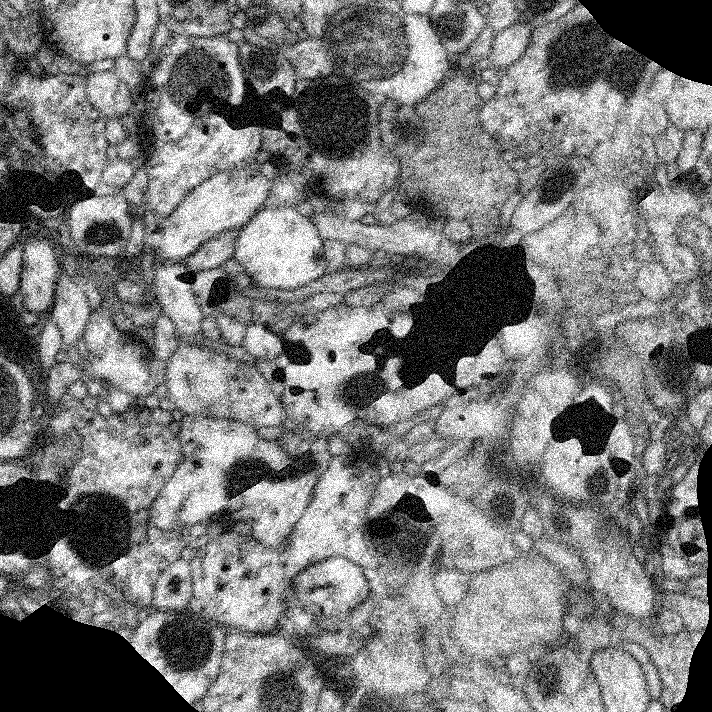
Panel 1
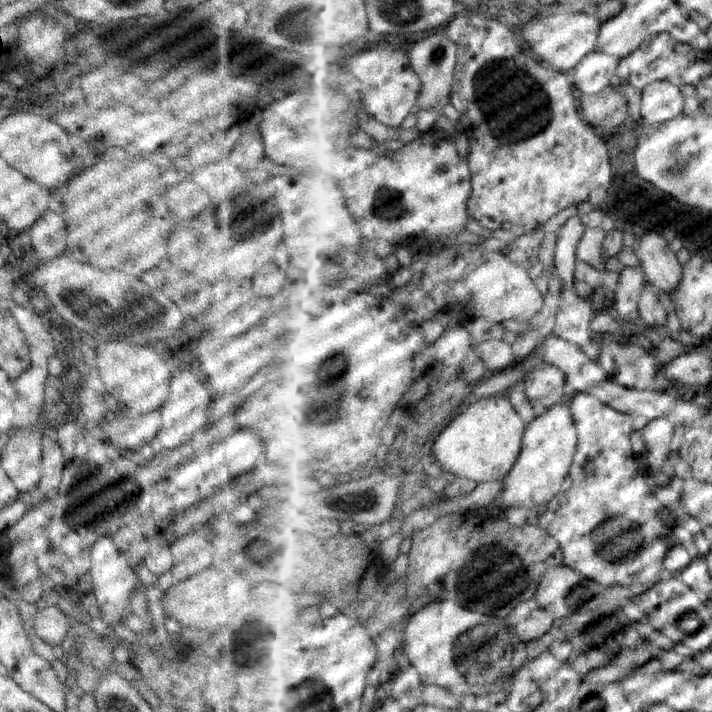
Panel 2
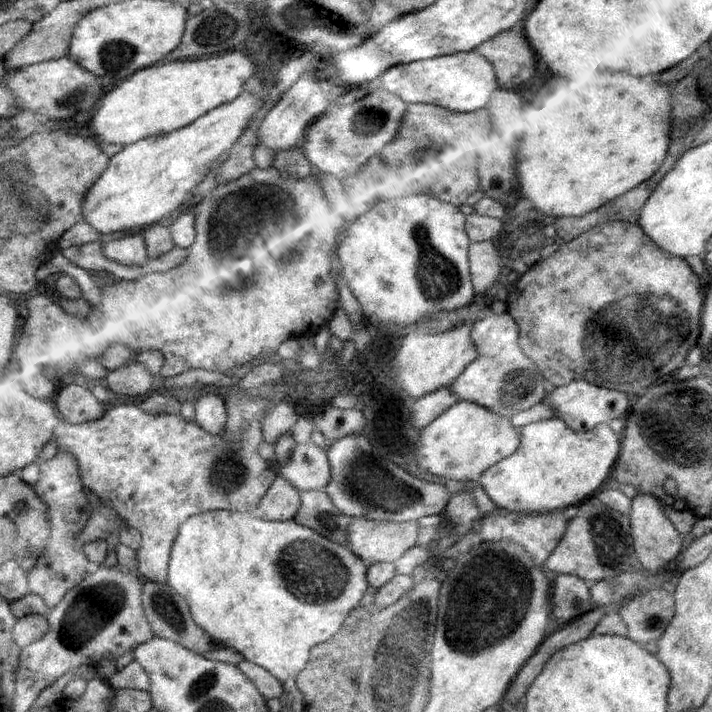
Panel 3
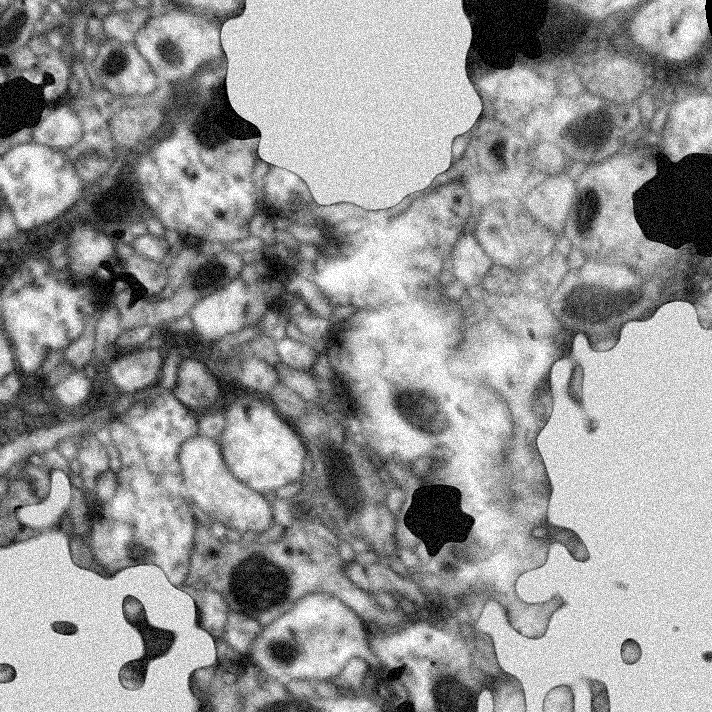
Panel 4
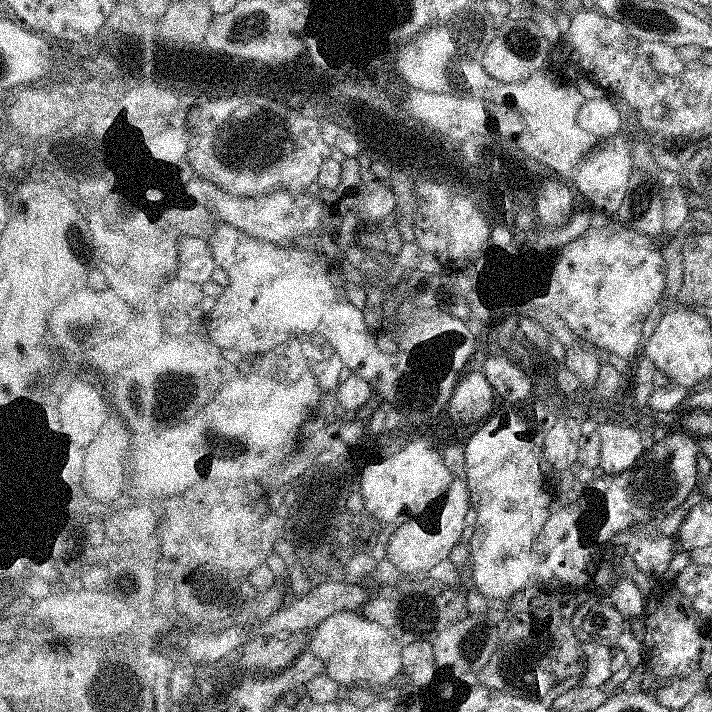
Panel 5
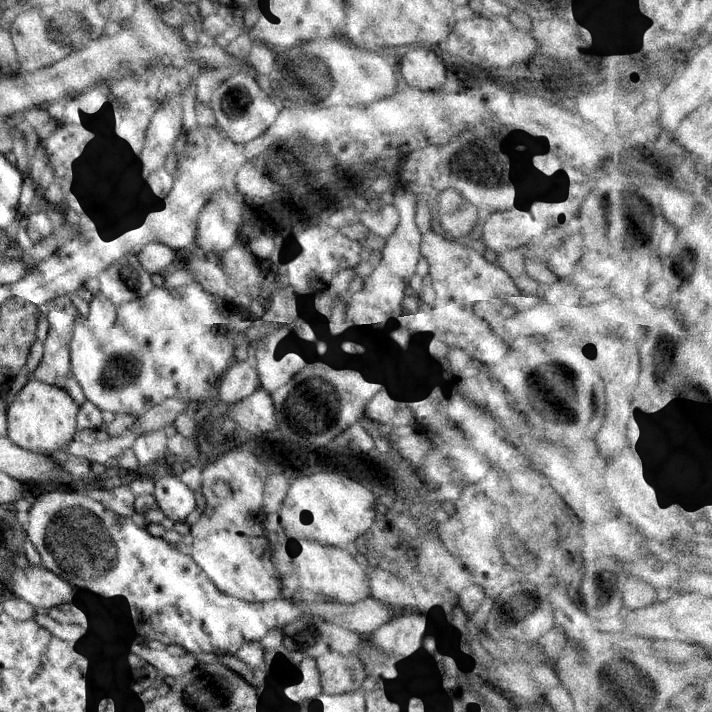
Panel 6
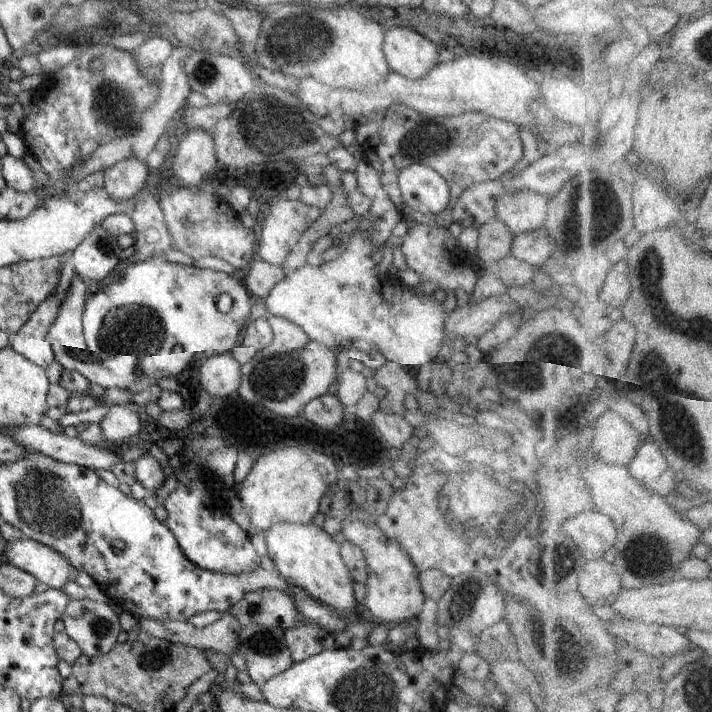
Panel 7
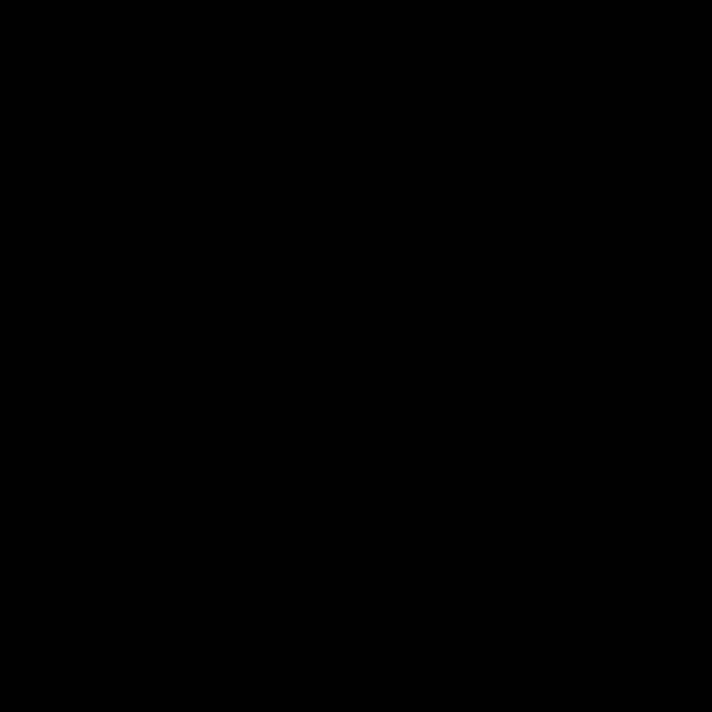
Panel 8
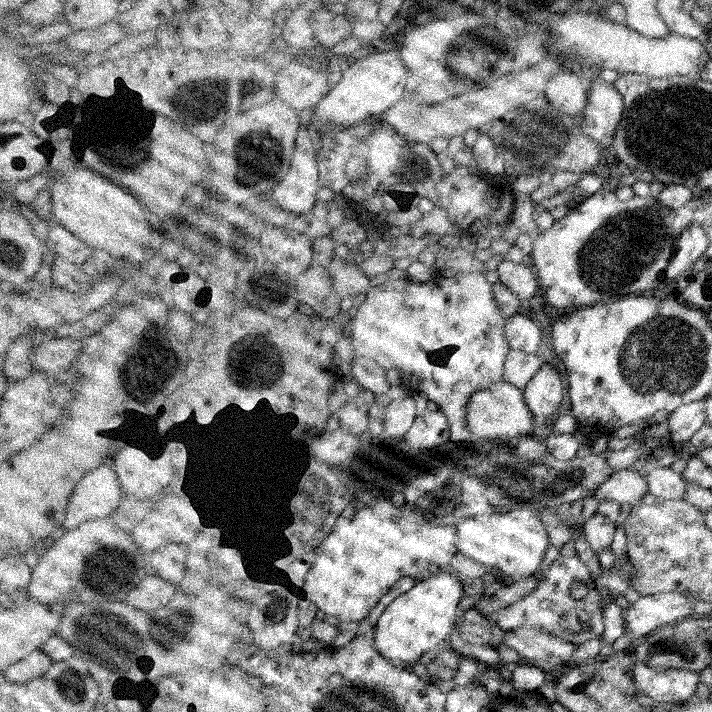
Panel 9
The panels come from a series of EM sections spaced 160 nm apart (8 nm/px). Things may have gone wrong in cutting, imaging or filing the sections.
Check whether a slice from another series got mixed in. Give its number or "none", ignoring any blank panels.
3

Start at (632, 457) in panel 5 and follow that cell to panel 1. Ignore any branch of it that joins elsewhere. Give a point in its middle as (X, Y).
(87, 15)

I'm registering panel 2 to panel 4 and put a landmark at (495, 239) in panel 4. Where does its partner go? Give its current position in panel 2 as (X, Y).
(243, 248)

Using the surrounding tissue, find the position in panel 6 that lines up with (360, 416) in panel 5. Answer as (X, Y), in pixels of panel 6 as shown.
(371, 428)

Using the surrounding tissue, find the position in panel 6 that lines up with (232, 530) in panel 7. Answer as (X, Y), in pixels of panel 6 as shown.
(271, 564)

